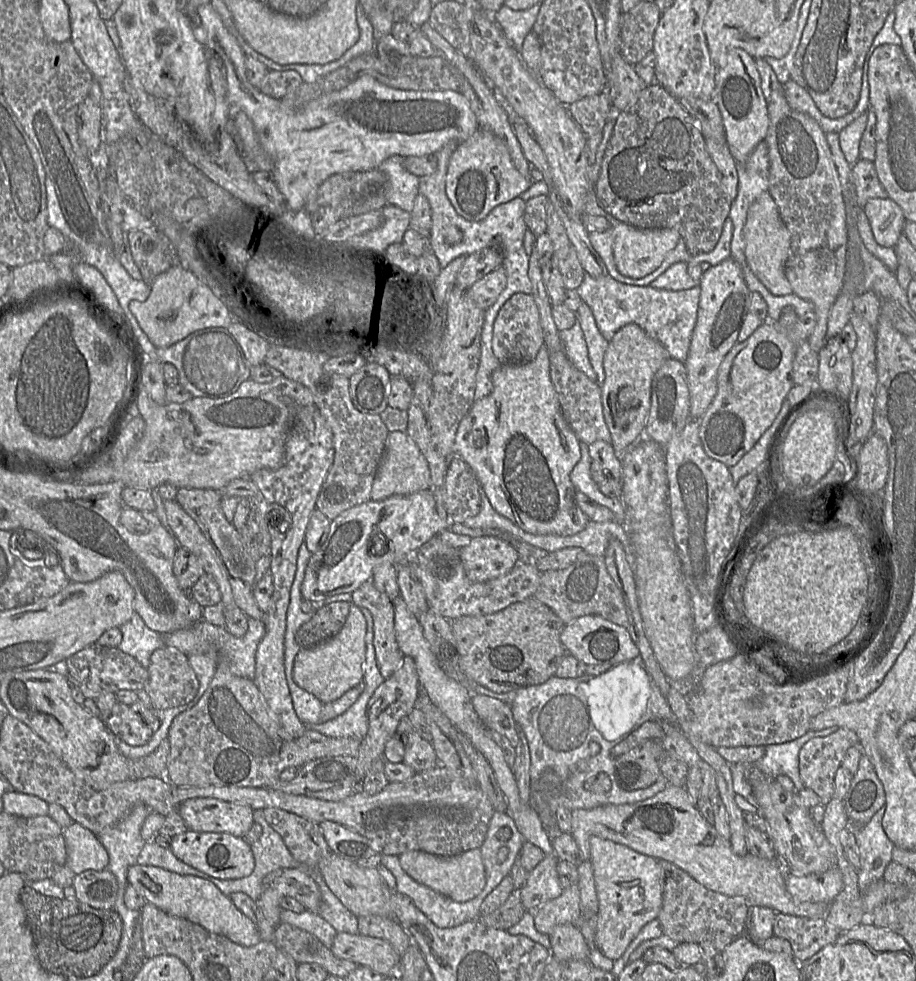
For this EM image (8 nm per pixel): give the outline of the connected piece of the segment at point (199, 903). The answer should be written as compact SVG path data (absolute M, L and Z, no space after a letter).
M137 863L128 869L127 881L128 885L131 885L146 900L146 903L153 904L170 915L199 924L236 944L251 947L262 940L256 924L233 904L229 896L208 880Z

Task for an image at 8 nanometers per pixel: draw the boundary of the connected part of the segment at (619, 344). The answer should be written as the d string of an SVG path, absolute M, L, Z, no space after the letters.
M627 324L609 341L604 355L605 379L601 385L603 414L618 456L643 437L651 407L651 384L662 363L670 358L667 350L637 324Z

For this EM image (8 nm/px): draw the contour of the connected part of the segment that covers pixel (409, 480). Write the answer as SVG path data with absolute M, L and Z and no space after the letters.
M389 432L383 455L377 468L370 500L381 501L392 496L407 496L426 490L430 485L430 472L425 457L406 432Z

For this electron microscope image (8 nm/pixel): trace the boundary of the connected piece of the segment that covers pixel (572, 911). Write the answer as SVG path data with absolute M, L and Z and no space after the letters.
M576 884L564 889L560 896L536 909L534 924L538 932L550 936L557 925L578 925L580 920L580 890Z

